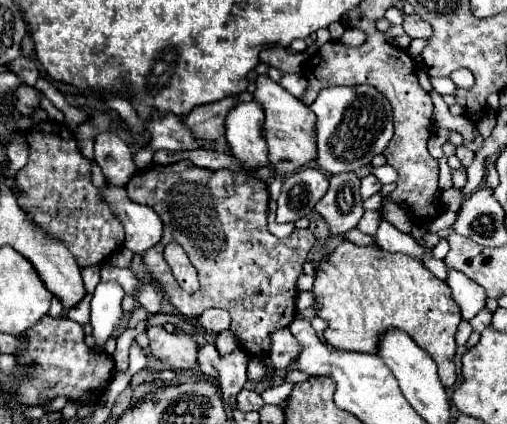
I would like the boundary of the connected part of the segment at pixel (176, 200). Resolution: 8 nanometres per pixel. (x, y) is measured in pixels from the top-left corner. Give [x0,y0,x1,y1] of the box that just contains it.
[126,161,316,369]

